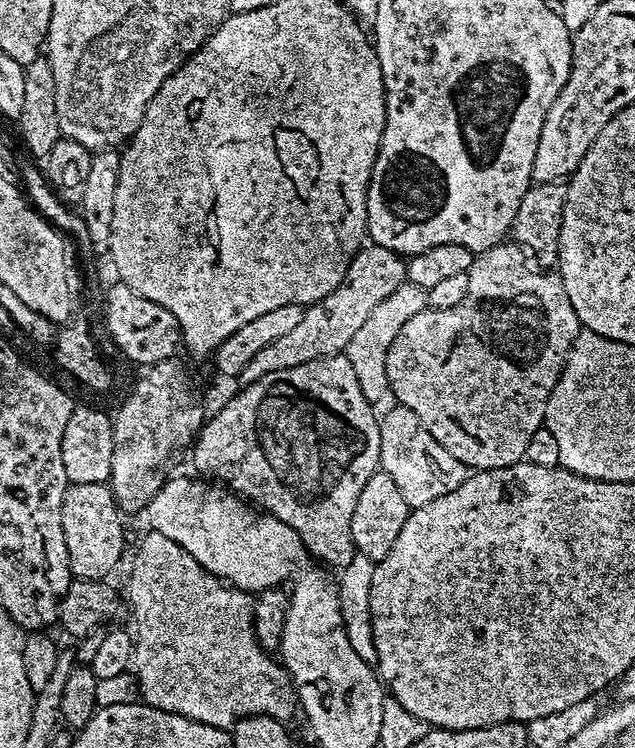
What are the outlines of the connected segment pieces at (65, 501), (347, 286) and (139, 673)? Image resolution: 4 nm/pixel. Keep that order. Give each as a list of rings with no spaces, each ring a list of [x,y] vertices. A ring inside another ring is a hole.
[[[98,482],[69,483],[62,498],[62,534],[66,538],[66,554],[70,570],[77,580],[104,580],[116,568],[124,552],[124,520],[116,499],[108,484]]]
[[[374,243],[361,247],[350,262],[342,282],[326,298],[317,304],[307,305],[304,317],[294,330],[288,331],[278,342],[270,342],[270,346],[262,346],[258,354],[254,354],[238,377],[241,385],[253,384],[258,378],[266,374],[274,374],[274,370],[286,370],[290,366],[302,366],[302,362],[314,362],[318,358],[339,356],[345,351],[354,336],[358,326],[366,322],[370,310],[382,302],[382,298],[406,283],[406,264],[400,253],[391,252]]]
[[[151,530],[145,533],[132,560],[128,596],[126,592],[130,612],[136,615],[132,662],[143,703],[225,730],[231,729],[241,716],[272,716],[291,721],[291,716],[298,712],[296,688],[288,671],[256,641],[252,625],[253,597],[210,575],[178,542],[170,542],[166,534]]]

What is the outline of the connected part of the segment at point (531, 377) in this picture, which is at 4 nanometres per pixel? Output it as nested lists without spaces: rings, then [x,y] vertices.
[[[501,242],[495,244],[490,250],[473,255],[472,265],[468,267],[467,273],[466,298],[458,302],[458,306],[450,306],[446,310],[433,308],[419,312],[400,327],[399,334],[394,338],[386,354],[388,386],[391,395],[393,397],[396,395],[395,403],[414,410],[414,414],[418,414],[418,422],[422,422],[422,426],[426,426],[428,433],[443,448],[450,450],[450,454],[454,454],[454,458],[458,458],[458,462],[462,462],[465,469],[505,468],[511,464],[521,463],[525,459],[526,446],[530,443],[531,435],[544,423],[546,402],[558,382],[560,371],[564,369],[564,360],[568,356],[568,351],[572,349],[574,338],[582,329],[578,314],[574,314],[574,306],[570,306],[570,298],[566,298],[566,290],[562,286],[559,275],[555,271],[541,270],[533,266],[524,249],[515,242]]]

